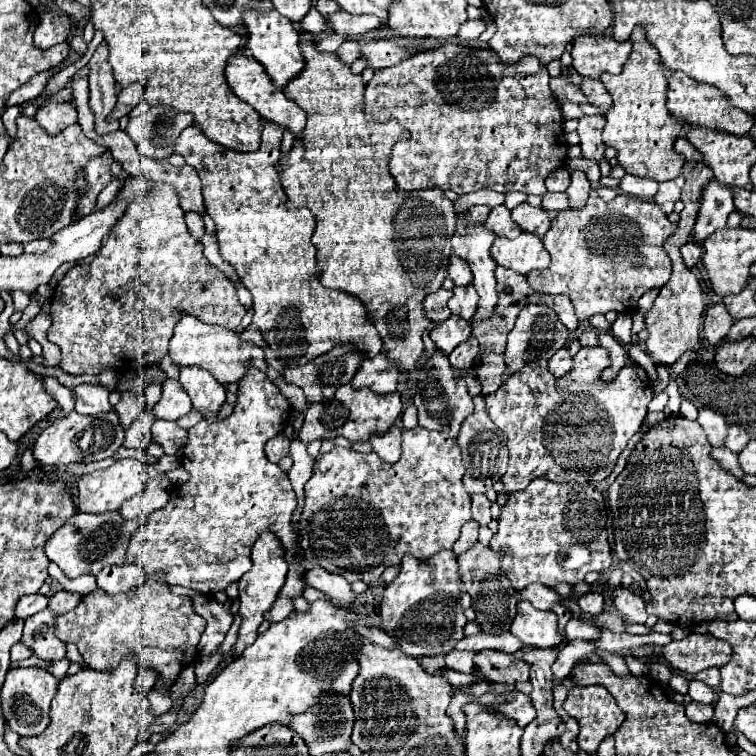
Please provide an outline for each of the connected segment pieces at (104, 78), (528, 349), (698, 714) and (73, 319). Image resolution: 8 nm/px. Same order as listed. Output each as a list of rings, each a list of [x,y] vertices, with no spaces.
[[[102,42],[88,62],[88,78],[90,78],[90,108],[96,114],[96,132],[110,134],[118,130],[118,122],[108,120],[108,112],[114,110],[116,104],[116,80],[112,76],[112,68],[108,62],[108,44]]]
[[[528,304],[520,310],[516,326],[512,328],[512,332],[508,334],[508,346],[504,352],[504,360],[506,360],[506,374],[514,374],[514,372],[522,372],[526,364],[540,360],[540,366],[548,364],[550,356],[554,356],[554,352],[558,348],[564,348],[568,342],[568,330],[566,326],[558,320],[556,312],[550,306],[544,304]]]
[[[690,702],[690,704],[686,704],[686,716],[688,716],[692,722],[698,722],[698,724],[708,724],[708,722],[712,722],[712,716],[714,716],[714,706],[708,706],[708,704],[698,704],[698,702]]]
[[[128,176],[118,198],[128,200],[128,208],[122,220],[110,230],[110,236],[102,240],[102,248],[94,262],[68,270],[50,298],[52,324],[46,336],[52,344],[60,346],[60,368],[72,376],[100,374],[106,368],[118,374],[144,372],[150,366],[158,366],[168,354],[168,342],[178,324],[176,320],[182,318],[182,314],[192,314],[206,324],[230,330],[234,330],[246,314],[246,308],[238,302],[234,282],[204,258],[200,240],[190,236],[184,222],[184,210],[178,204],[178,194],[170,184],[158,184],[142,176]]]

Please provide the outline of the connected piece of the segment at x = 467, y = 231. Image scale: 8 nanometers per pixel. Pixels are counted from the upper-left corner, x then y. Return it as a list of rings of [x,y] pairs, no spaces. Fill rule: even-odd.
[[[458,214],[458,230],[452,238],[452,248],[454,254],[460,256],[462,260],[468,262],[472,274],[474,274],[474,288],[480,296],[478,302],[478,310],[474,314],[474,322],[480,320],[488,320],[498,304],[498,292],[496,292],[496,264],[490,256],[490,246],[494,242],[494,232],[486,230],[484,226],[472,226],[466,224],[466,220],[462,218],[462,214]]]

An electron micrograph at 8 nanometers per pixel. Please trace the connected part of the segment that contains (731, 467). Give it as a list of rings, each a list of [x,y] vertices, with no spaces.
[[[724,446],[722,448],[712,448],[710,454],[722,466],[722,470],[726,470],[732,476],[738,476],[738,478],[744,476],[744,472],[738,468],[738,456],[734,452],[730,452],[728,448],[724,448]]]

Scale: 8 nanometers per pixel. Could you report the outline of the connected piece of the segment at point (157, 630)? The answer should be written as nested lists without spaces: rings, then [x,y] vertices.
[[[154,574],[146,576],[144,586],[134,594],[110,596],[96,588],[80,600],[80,604],[60,614],[54,620],[54,634],[66,644],[72,642],[84,656],[84,662],[100,672],[116,670],[126,654],[134,654],[138,670],[154,670],[158,674],[154,688],[172,686],[178,674],[198,660],[198,642],[206,628],[206,620],[194,612],[188,596],[178,596],[168,590],[166,582]]]

